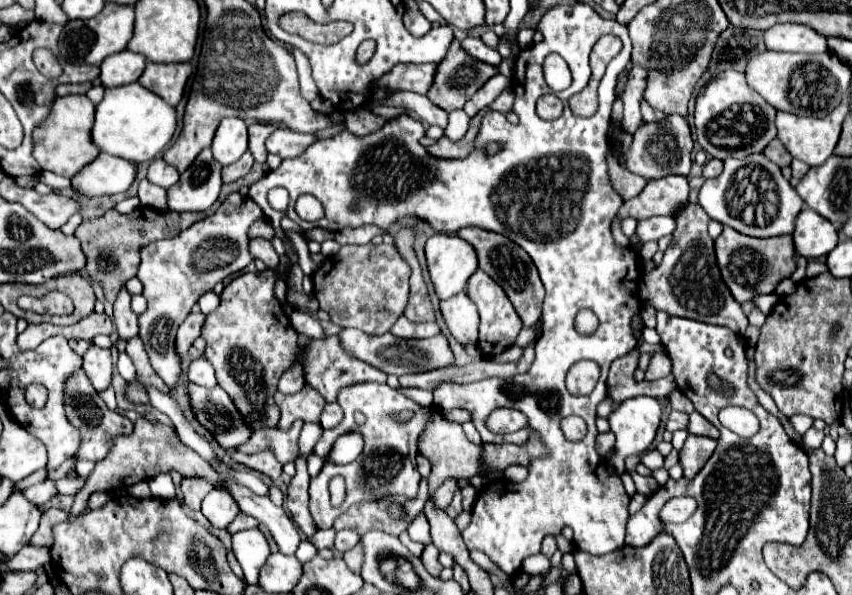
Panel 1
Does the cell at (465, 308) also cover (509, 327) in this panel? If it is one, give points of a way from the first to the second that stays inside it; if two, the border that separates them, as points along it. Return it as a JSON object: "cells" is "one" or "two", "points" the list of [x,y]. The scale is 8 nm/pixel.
{"cells":"two","points":[[466,290],[466,292],[469,294],[469,297],[475,302],[475,305],[477,305],[478,312],[480,315],[480,327],[478,330],[477,344]]}

